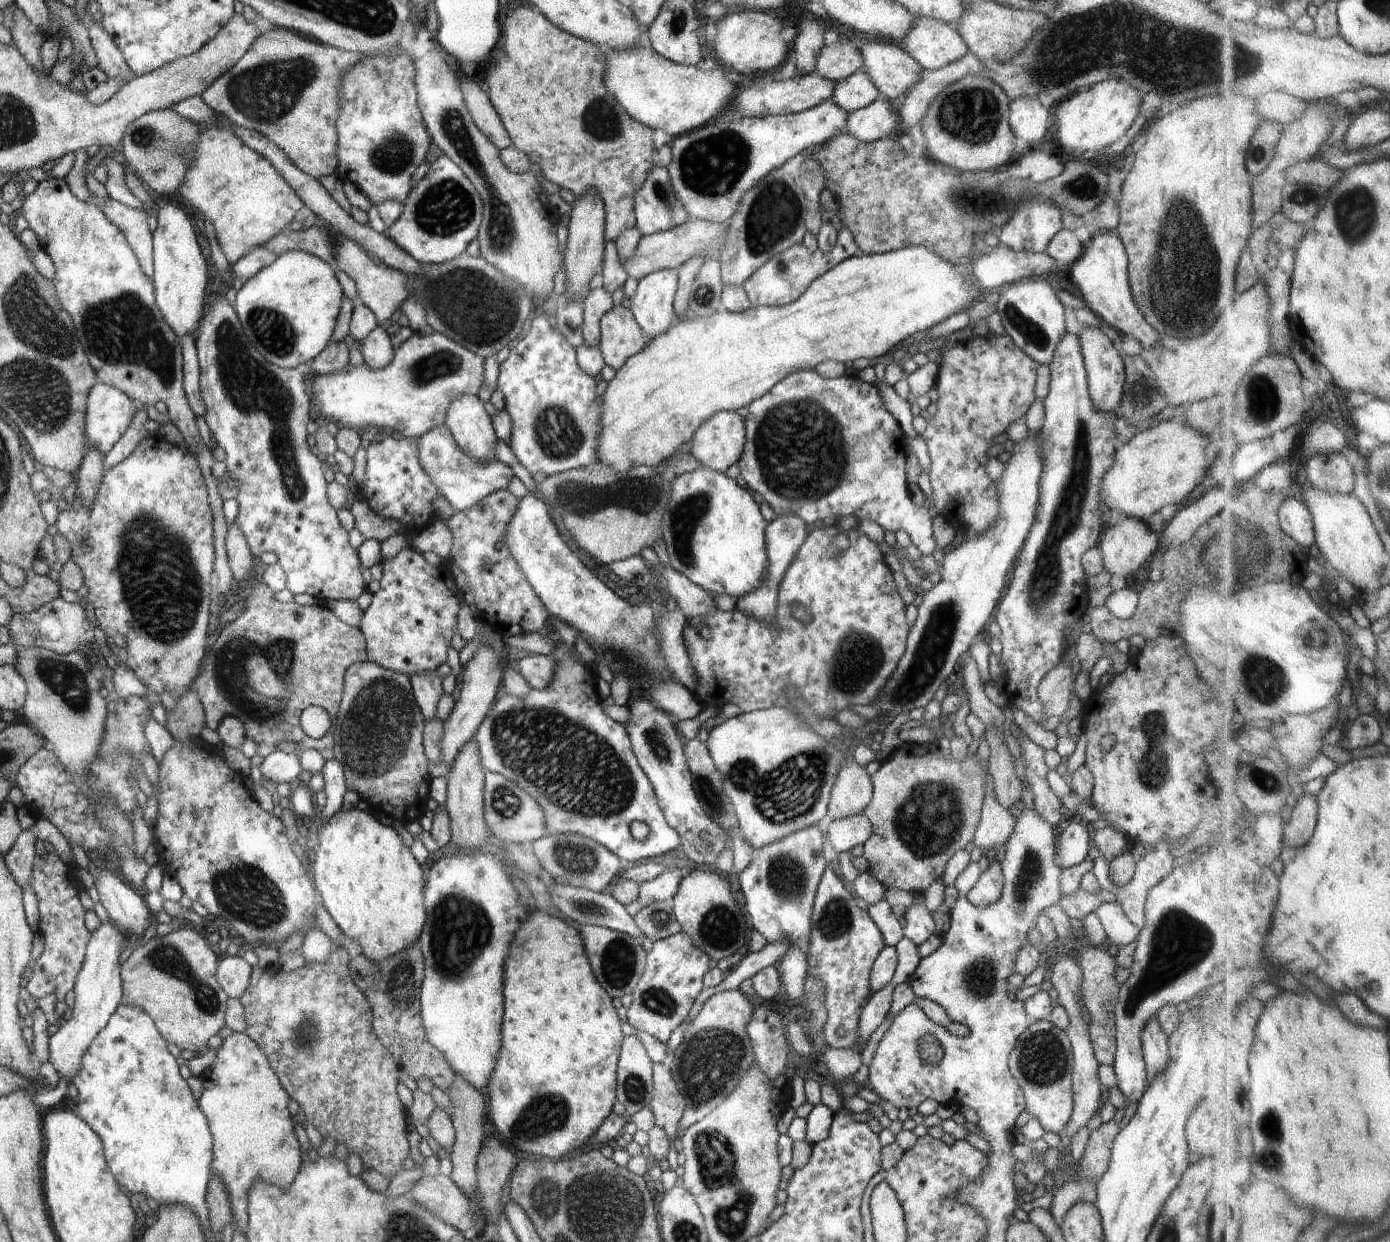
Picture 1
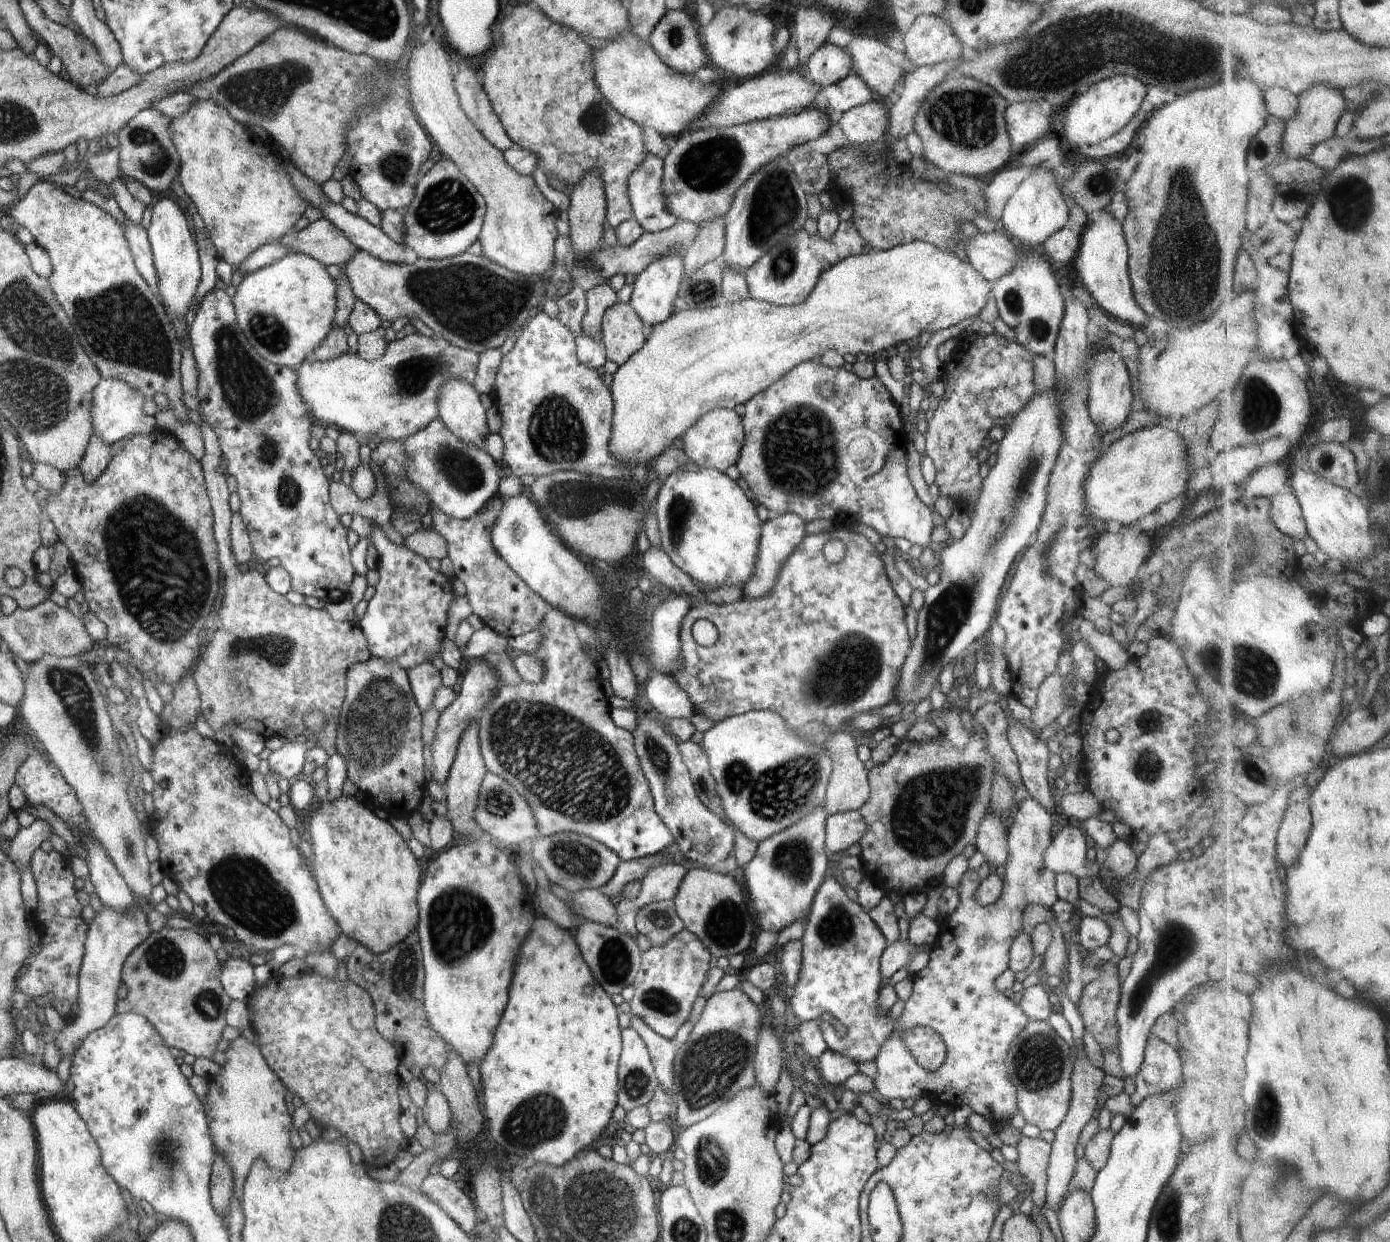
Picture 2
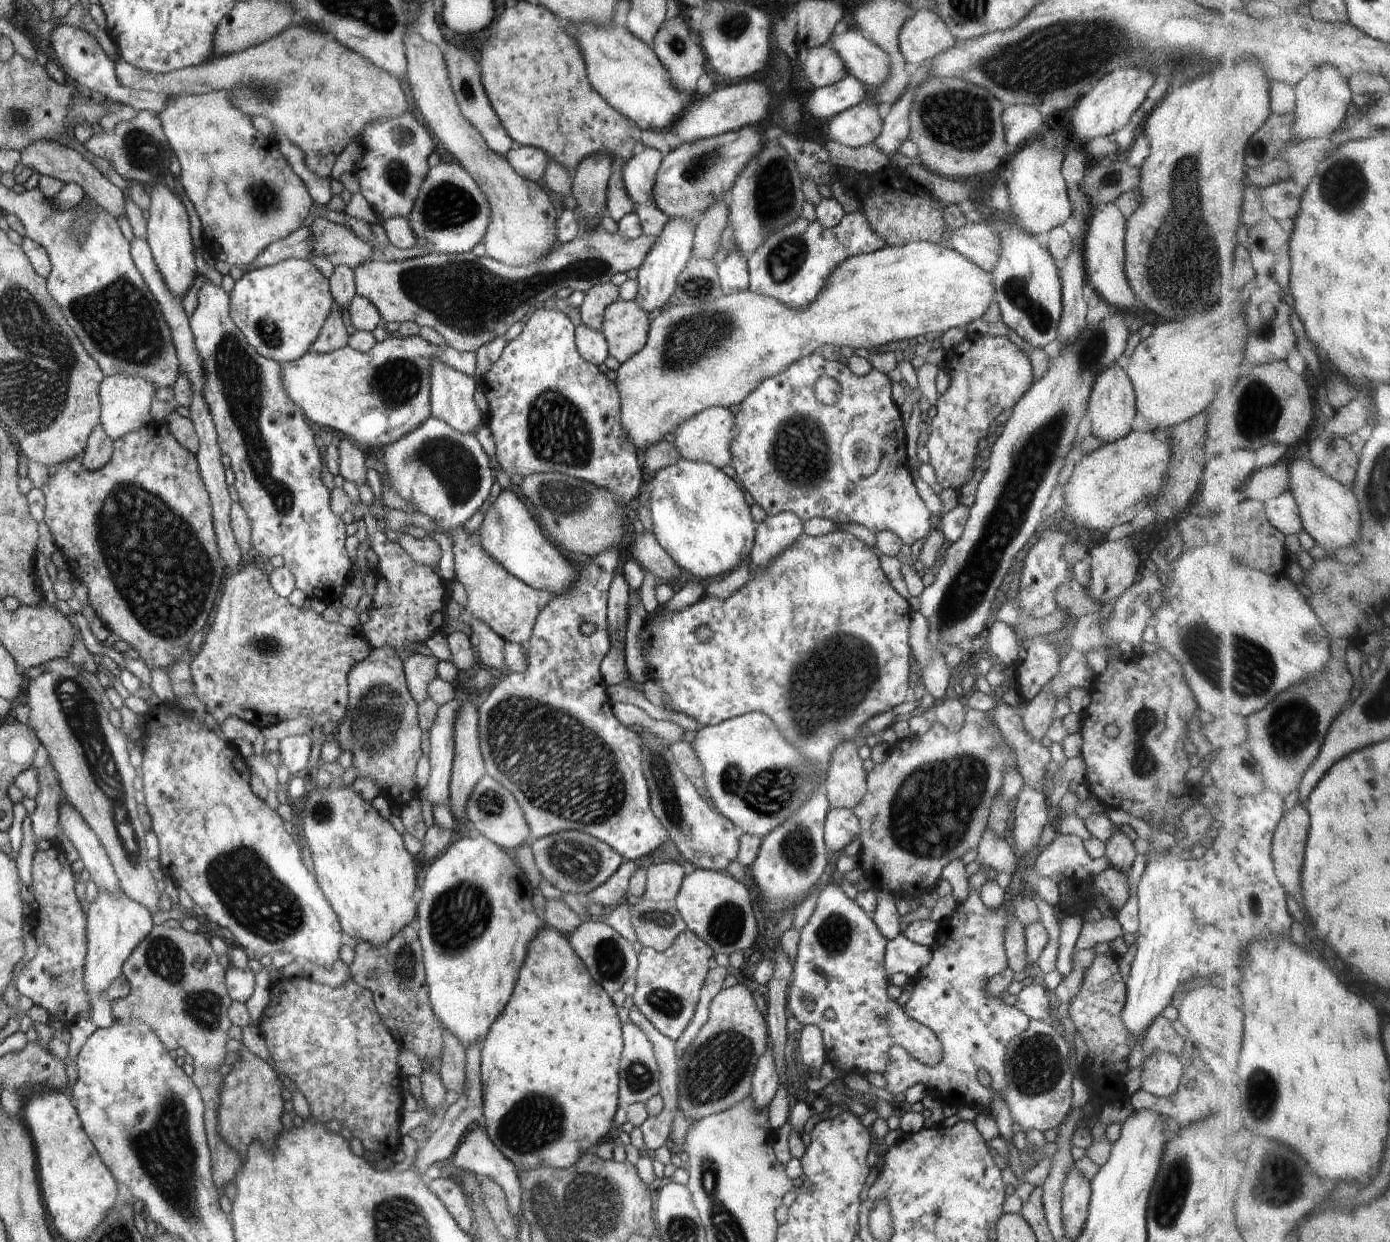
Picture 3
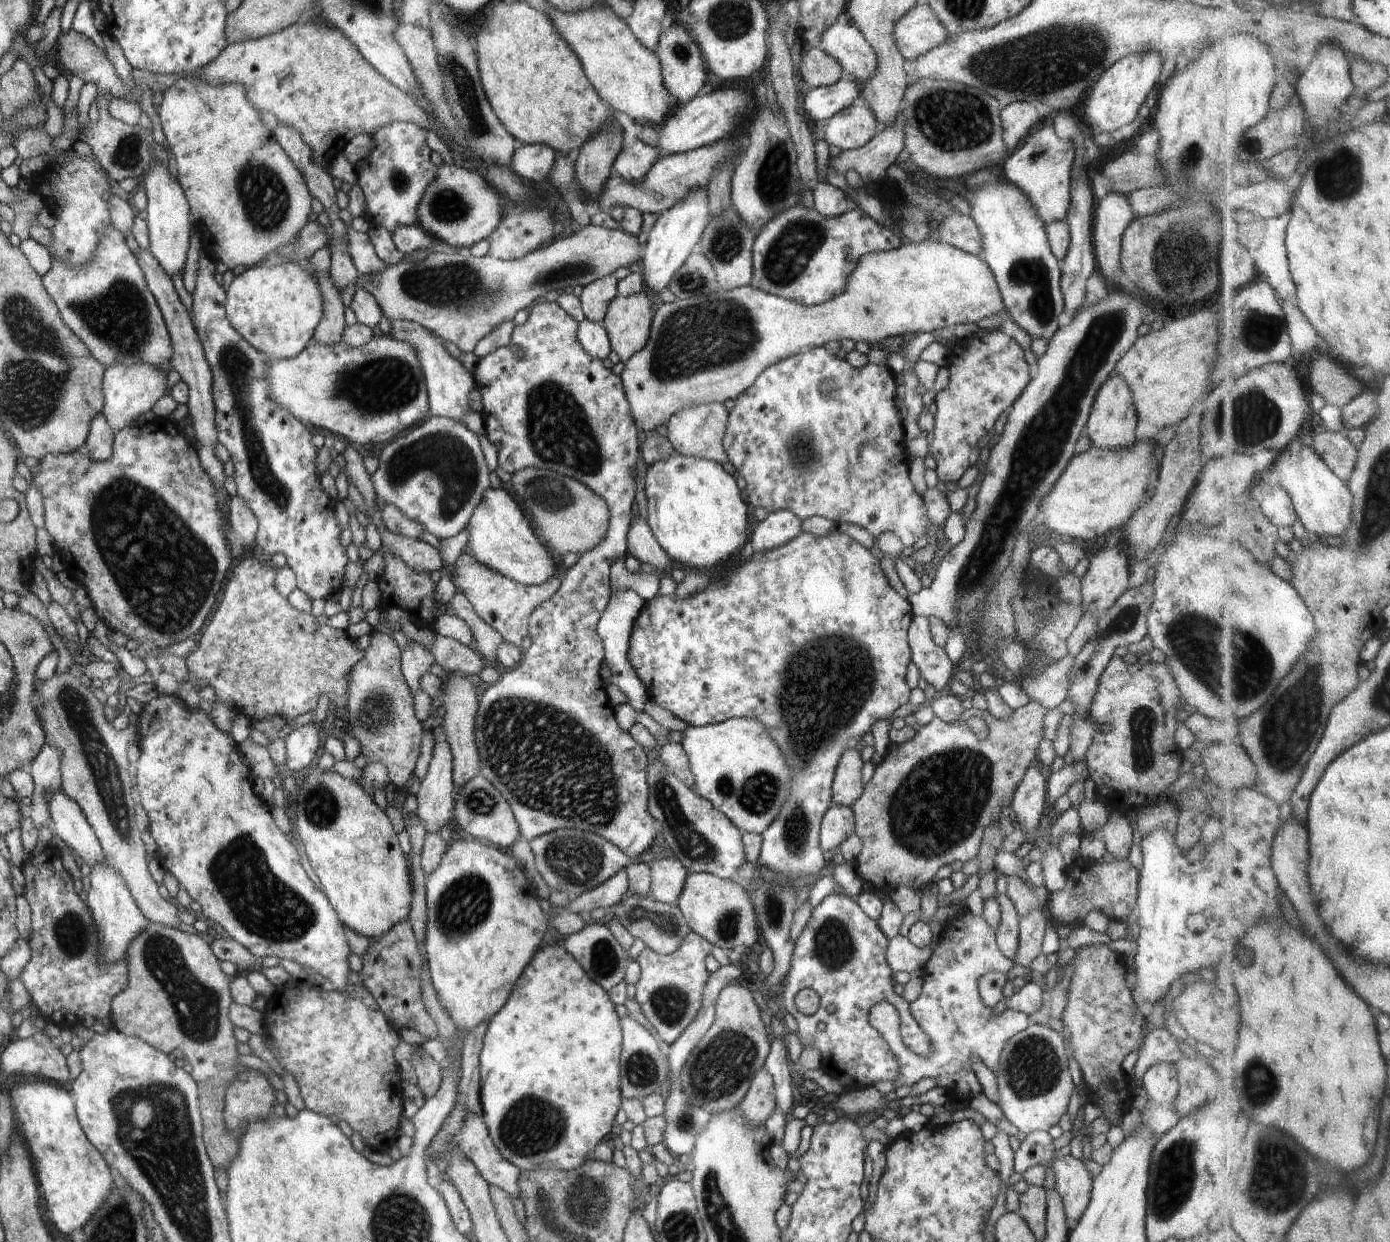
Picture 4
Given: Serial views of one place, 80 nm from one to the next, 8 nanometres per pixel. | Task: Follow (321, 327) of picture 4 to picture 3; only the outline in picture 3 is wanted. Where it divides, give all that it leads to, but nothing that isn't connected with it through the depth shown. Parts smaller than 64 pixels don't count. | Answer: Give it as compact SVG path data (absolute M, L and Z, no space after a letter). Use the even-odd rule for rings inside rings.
M333 300L332 310L309 350L313 353L326 354L348 345L348 337L346 327L342 323L341 310Z

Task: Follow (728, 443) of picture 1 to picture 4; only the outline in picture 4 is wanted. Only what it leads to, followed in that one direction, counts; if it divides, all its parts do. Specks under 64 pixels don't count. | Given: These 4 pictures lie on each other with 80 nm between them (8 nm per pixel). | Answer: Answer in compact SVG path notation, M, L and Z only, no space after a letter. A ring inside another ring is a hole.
M722 403L688 406L688 408L676 412L668 420L666 424L668 428L667 439L679 454L710 460L720 465L726 464L729 459L724 451L723 439L726 433L728 416L729 412Z

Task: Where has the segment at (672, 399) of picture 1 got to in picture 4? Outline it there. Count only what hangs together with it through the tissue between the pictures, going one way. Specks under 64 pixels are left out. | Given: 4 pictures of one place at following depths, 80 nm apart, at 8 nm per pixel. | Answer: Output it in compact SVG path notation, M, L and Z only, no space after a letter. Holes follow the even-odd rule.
M927 239L901 245L896 250L862 256L848 276L846 288L840 296L810 307L750 286L730 291L719 288L712 294L696 294L687 300L665 303L654 314L648 344L624 363L620 378L637 432L652 434L658 426L666 425L676 412L694 404L723 404L726 400L735 400L756 382L768 366L812 348L824 347L830 341L878 344L890 336L940 332L957 324L976 324L1000 310L1006 311L1000 288L980 256Z

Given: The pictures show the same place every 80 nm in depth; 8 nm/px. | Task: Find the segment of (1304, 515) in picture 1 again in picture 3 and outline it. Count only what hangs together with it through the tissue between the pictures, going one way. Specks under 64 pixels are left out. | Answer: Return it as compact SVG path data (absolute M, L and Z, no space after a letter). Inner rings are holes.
M1292 490L1282 493L1278 498L1265 503L1267 515L1282 532L1300 534L1305 530L1300 505Z

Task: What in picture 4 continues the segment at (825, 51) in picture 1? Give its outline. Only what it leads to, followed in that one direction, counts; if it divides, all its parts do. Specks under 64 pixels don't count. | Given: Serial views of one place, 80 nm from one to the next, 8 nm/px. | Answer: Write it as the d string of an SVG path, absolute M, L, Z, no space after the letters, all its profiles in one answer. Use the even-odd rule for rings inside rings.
M809 47L800 62L803 82L810 88L829 86L845 77L840 64L818 47Z

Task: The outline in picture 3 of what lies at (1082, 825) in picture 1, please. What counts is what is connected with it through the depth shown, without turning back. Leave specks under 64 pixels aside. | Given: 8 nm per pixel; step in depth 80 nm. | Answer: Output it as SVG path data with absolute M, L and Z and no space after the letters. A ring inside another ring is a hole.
M1058 836L1050 844L1045 846L1038 856L1034 866L1034 872L1042 878L1052 874L1064 874L1066 879L1080 878L1091 880L1108 866L1106 858L1092 860L1078 836Z

